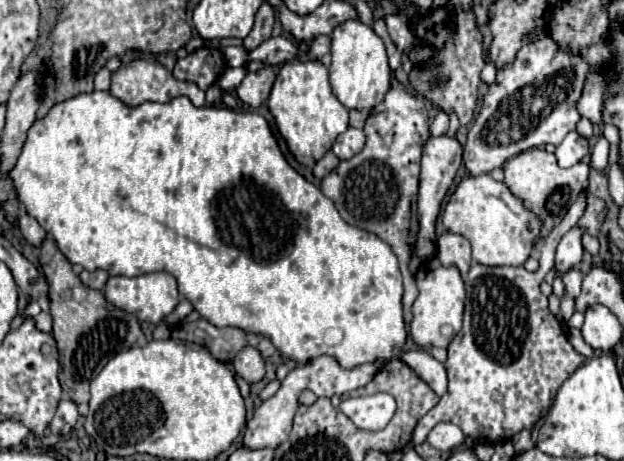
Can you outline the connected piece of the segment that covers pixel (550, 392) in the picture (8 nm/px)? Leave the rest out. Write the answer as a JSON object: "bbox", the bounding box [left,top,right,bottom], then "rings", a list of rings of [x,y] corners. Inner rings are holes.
{"bbox":[412,190,586,444],"rings":[[[582,190],[576,198],[576,202],[570,206],[562,222],[546,236],[542,244],[540,254],[540,270],[528,272],[522,266],[482,266],[478,262],[472,264],[468,278],[466,278],[466,310],[464,310],[464,326],[456,334],[456,338],[448,346],[448,360],[446,360],[446,372],[448,372],[448,394],[442,396],[442,400],[418,422],[414,428],[412,442],[422,444],[428,436],[428,432],[438,422],[452,422],[456,424],[466,436],[474,438],[482,444],[498,444],[510,440],[520,430],[532,430],[536,422],[552,408],[554,398],[562,382],[572,376],[584,362],[586,356],[578,354],[572,344],[566,338],[566,332],[562,330],[562,324],[556,320],[556,316],[548,310],[548,300],[540,292],[540,282],[544,280],[544,274],[552,270],[554,266],[554,252],[560,242],[560,238],[576,226],[580,216],[586,208],[586,190]]]}

